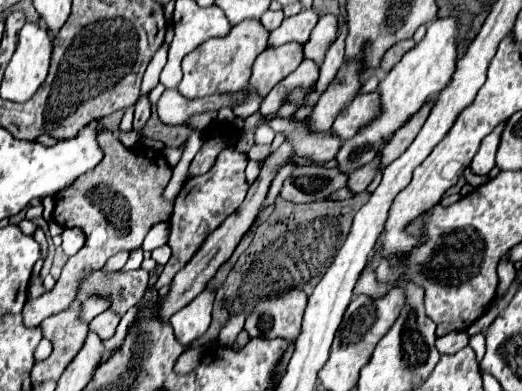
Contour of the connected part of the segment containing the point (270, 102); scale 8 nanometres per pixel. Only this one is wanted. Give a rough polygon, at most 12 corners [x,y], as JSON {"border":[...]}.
{"border":[[278,88],[262,100],[260,114],[272,114],[280,106]]}

